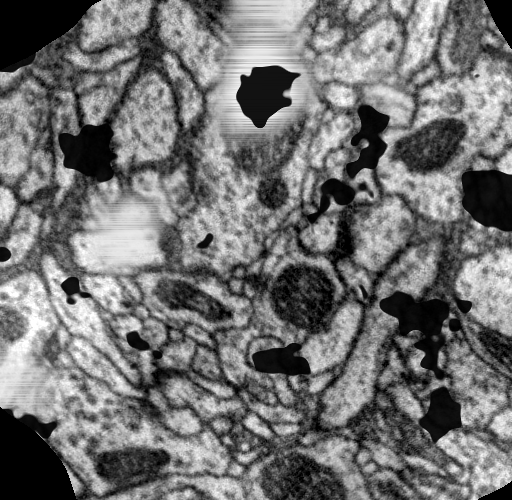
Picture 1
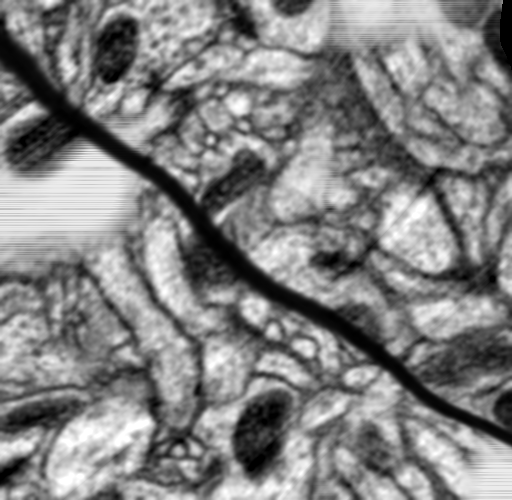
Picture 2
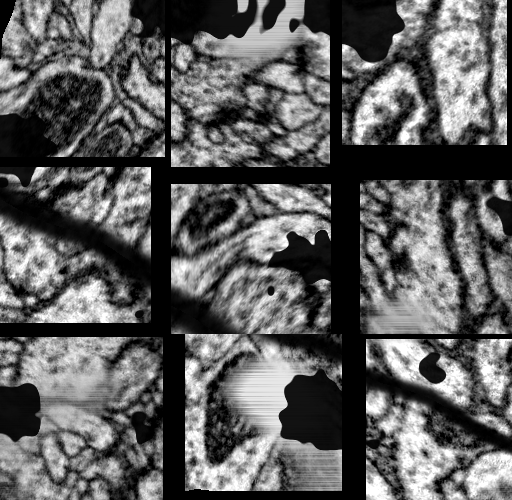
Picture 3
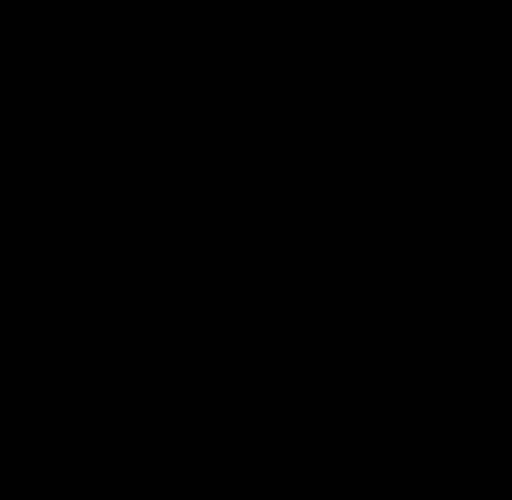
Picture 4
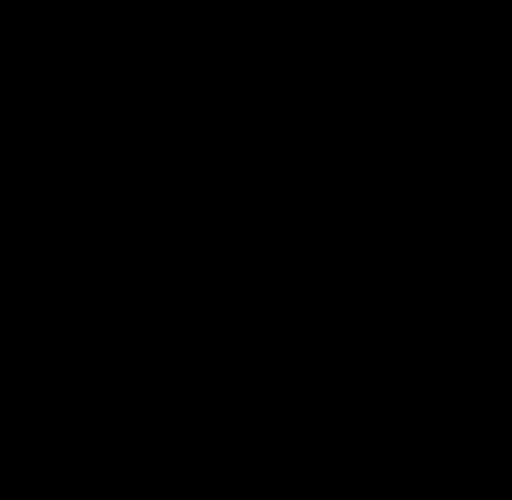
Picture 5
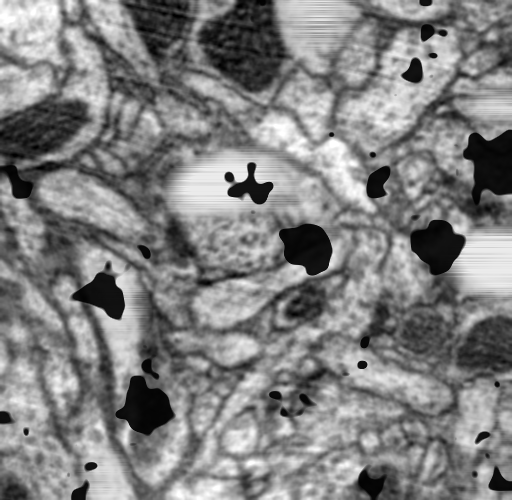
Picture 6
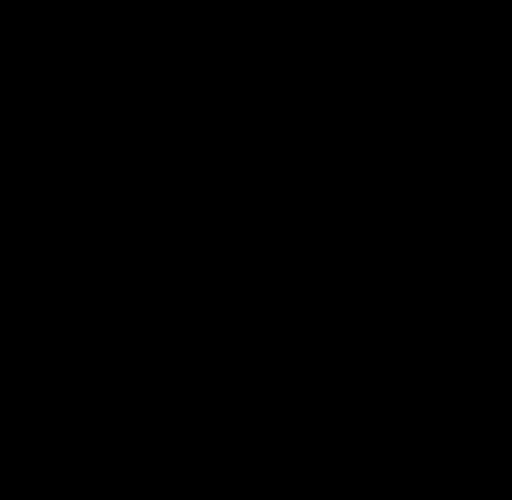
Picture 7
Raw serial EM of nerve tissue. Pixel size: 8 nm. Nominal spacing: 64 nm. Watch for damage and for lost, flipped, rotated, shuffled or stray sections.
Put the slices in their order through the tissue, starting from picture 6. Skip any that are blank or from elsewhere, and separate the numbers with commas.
6, 3, 2, 1

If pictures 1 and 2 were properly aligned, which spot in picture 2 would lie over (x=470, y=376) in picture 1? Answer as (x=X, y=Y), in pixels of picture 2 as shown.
(x=46, y=369)

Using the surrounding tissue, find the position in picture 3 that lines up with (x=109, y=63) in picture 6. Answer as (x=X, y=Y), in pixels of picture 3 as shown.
(x=391, y=466)

